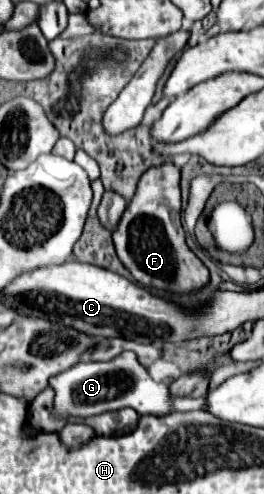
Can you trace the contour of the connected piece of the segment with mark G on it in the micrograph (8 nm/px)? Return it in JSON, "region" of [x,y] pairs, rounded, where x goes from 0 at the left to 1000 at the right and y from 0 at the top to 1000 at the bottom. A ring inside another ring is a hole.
{"region":[[[470,711],[417,731],[364,735],[288,735],[242,755],[220,755],[189,767],[189,783],[212,791],[205,836],[212,840],[280,840],[280,844],[348,844],[394,832],[439,832],[462,824],[500,824],[523,840],[644,840],[742,832],[773,824],[773,808],[720,804],[652,804],[644,779],[598,775],[568,763],[561,747],[523,731],[500,711]]]}

